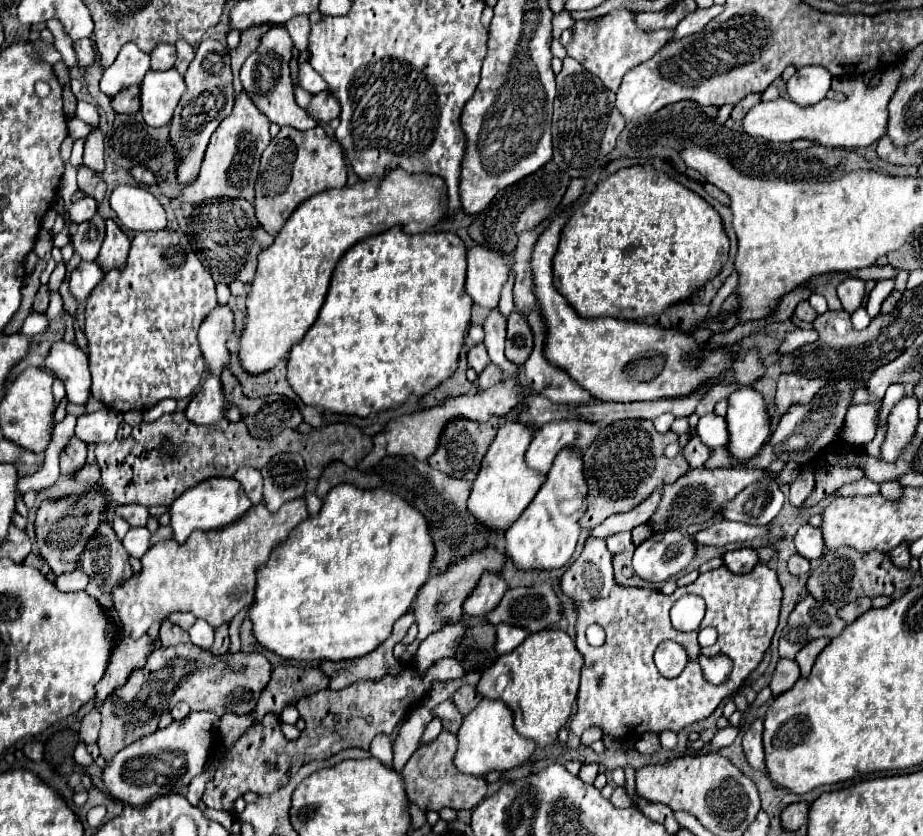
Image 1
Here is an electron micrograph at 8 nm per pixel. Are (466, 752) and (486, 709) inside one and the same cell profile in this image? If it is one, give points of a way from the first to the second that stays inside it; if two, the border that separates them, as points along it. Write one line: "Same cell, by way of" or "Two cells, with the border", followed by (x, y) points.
Same cell, by way of (475, 730)

